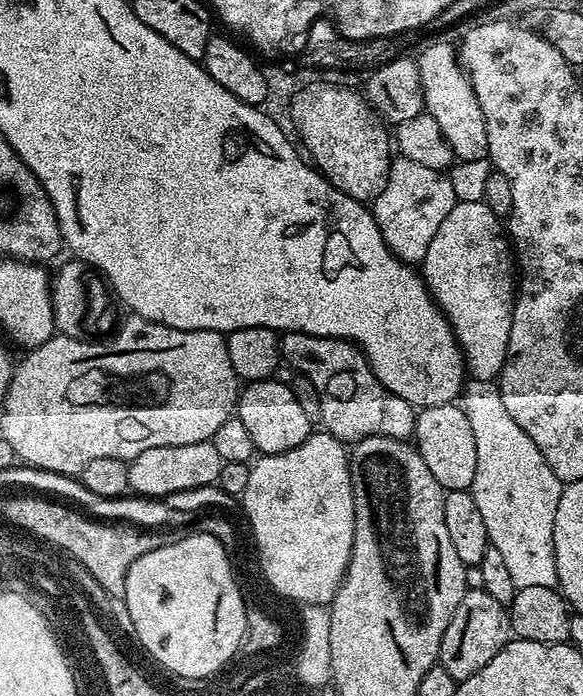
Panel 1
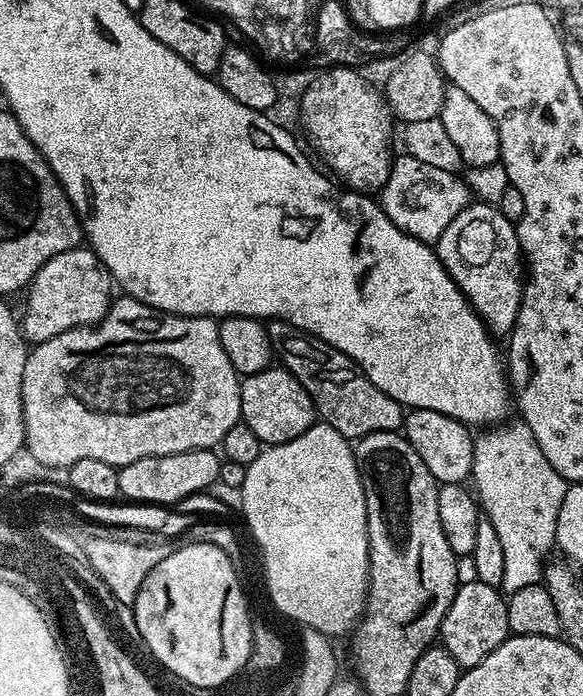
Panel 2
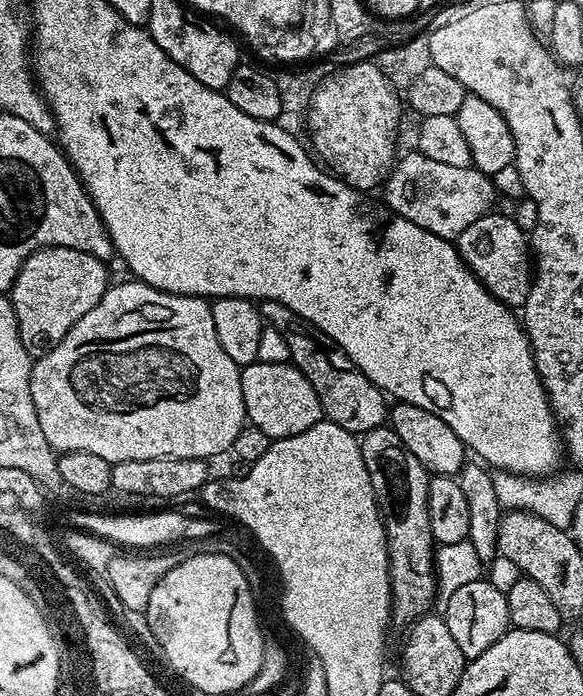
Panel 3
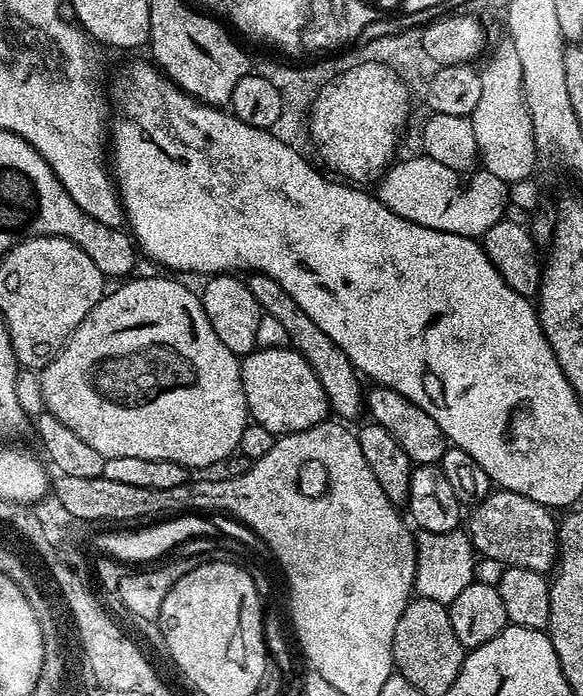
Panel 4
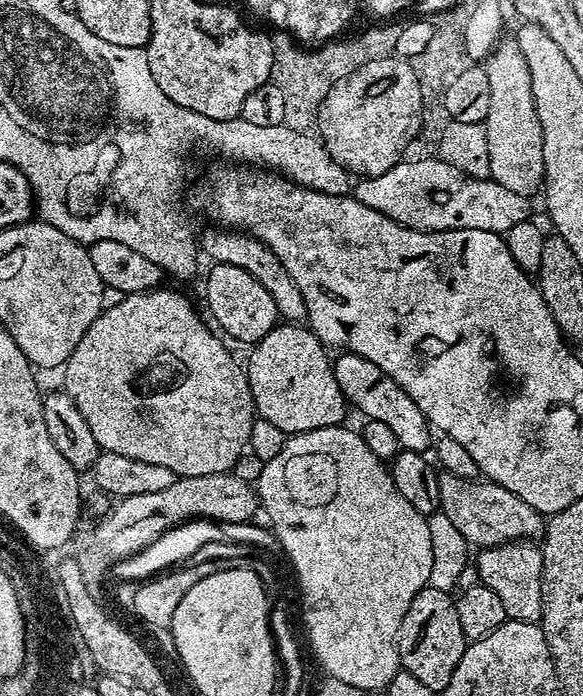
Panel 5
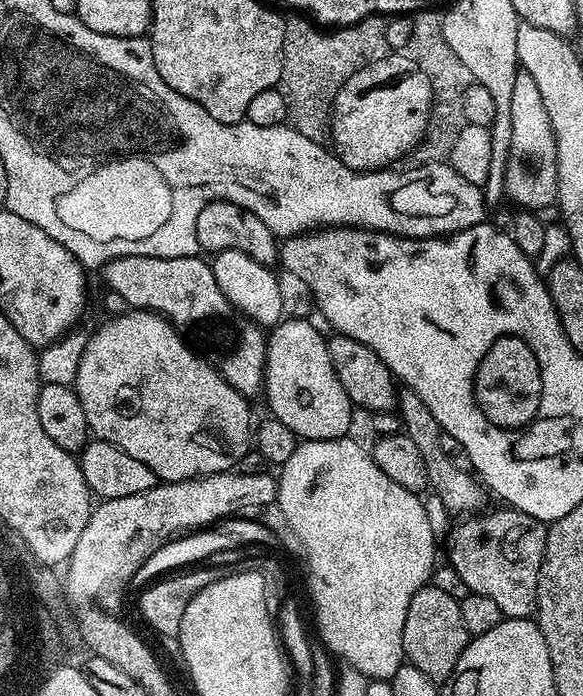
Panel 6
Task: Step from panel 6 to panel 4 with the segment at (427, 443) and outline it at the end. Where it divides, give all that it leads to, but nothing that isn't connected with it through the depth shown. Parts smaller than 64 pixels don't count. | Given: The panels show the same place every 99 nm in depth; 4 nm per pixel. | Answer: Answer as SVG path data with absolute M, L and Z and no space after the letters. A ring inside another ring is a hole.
M493 490L469 512L472 513L469 516L467 513L466 531L475 551L483 559L510 568L525 568L545 574L555 569L558 559L558 520L552 517L555 515L546 506L534 502L534 498L526 498L517 492Z

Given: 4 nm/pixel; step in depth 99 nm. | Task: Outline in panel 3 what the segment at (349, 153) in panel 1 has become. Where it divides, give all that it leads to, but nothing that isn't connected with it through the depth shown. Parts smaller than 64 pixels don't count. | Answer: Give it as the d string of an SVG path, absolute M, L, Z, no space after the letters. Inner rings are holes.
M365 62L363 64L346 64L343 65L344 73L340 77L335 76L334 82L324 84L324 89L317 93L316 101L310 106L310 124L306 127L306 131L310 134L310 138L316 139L318 154L324 155L326 162L331 162L334 170L339 170L342 174L342 180L352 188L357 188L358 191L368 194L373 190L371 188L379 189L381 185L387 181L388 173L392 171L397 159L398 151L396 152L396 131L400 128L400 104L402 108L402 100L398 97L397 89L392 87L391 82L386 78L386 74L382 74L382 70L375 62Z

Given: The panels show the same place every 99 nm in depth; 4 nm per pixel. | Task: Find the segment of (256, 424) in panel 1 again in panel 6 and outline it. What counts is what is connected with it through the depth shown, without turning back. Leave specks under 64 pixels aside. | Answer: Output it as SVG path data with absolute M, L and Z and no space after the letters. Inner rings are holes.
M285 318L267 333L268 349L264 352L264 386L263 399L268 399L271 419L290 426L290 430L301 441L306 440L339 440L347 437L352 428L354 405L342 390L338 374L330 362L328 341L325 333L320 333L308 320L291 320Z

